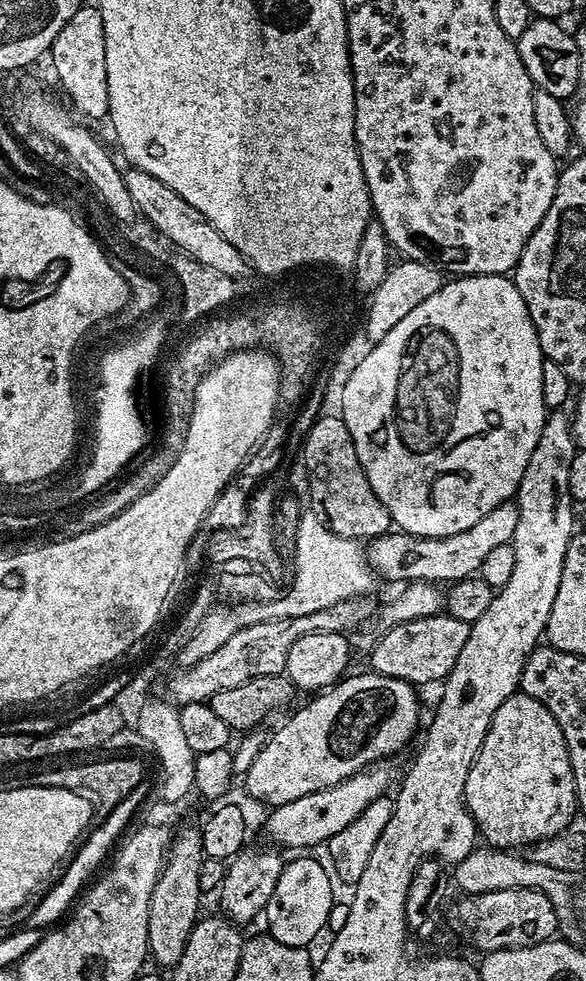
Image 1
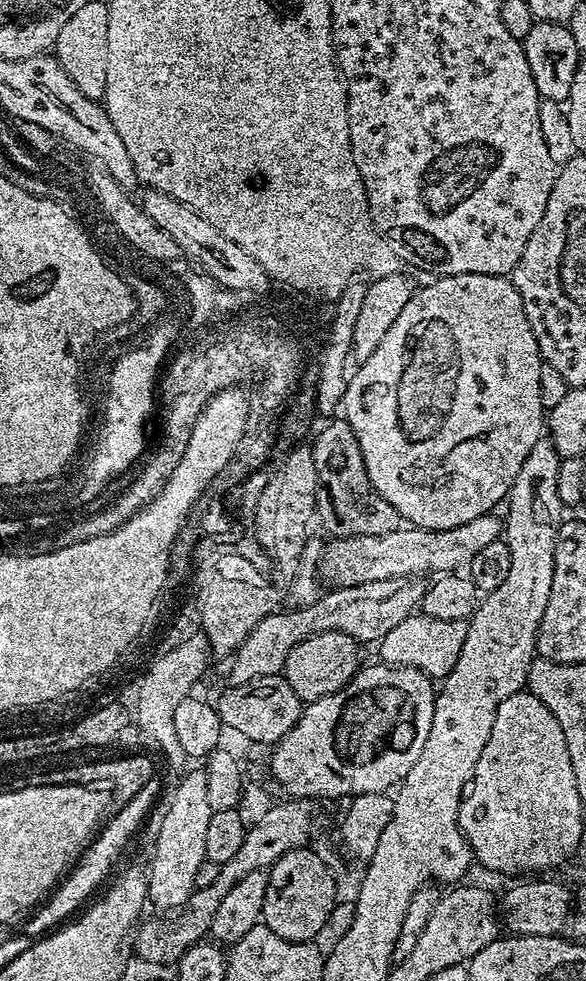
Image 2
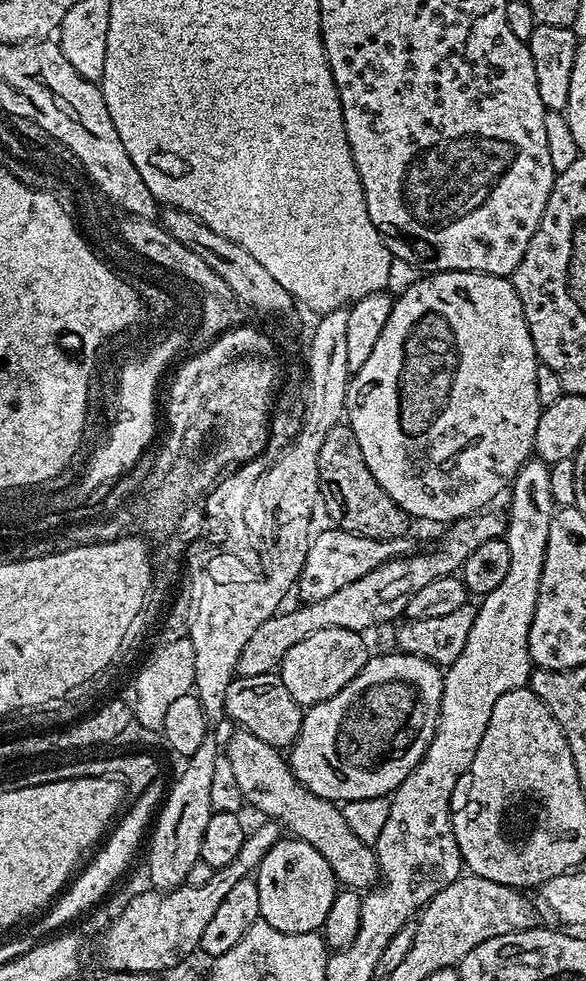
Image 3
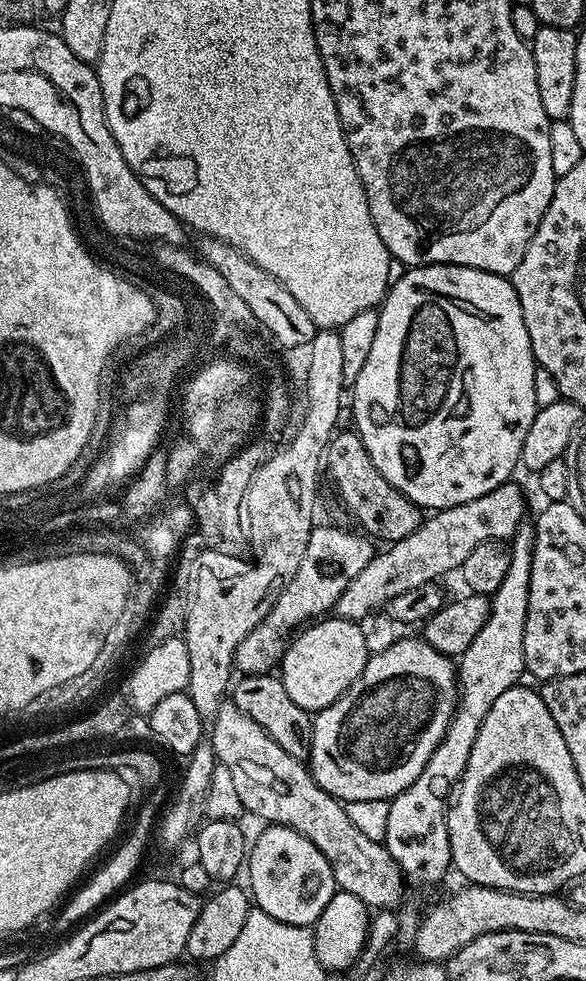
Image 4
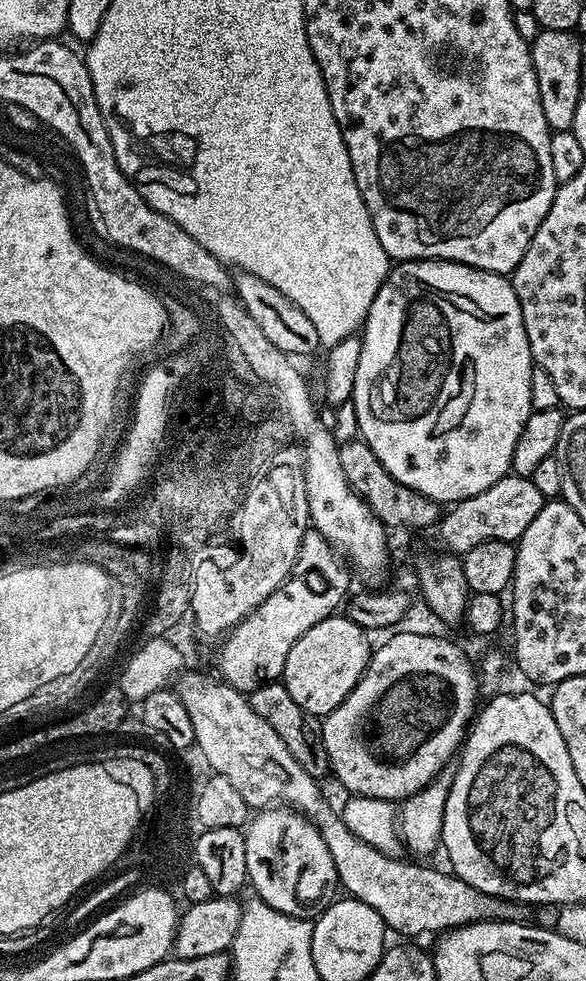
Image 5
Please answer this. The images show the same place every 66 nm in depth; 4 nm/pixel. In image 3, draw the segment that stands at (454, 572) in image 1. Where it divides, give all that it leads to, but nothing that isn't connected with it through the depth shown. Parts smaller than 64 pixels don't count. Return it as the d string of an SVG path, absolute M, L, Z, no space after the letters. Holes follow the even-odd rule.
M328 526L325 532L317 531L309 543L306 562L300 571L298 592L300 588L301 597L299 599L309 602L330 598L334 590L342 590L342 586L350 586L350 582L358 582L358 578L370 574L370 570L382 566L387 560L409 555L413 551L412 539L411 535L399 536L393 540L362 538L358 534L350 534L335 526Z

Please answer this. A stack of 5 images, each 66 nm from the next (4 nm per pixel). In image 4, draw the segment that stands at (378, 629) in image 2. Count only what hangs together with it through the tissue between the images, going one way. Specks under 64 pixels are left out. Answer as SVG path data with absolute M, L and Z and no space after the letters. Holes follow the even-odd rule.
M509 482L490 490L490 494L482 494L482 498L474 498L474 502L462 502L462 506L439 509L435 514L429 515L432 517L429 520L427 517L420 528L414 530L414 534L389 543L385 552L377 551L373 555L366 570L362 570L362 574L358 574L358 578L354 578L354 582L350 582L346 590L342 590L334 609L335 615L342 620L363 621L362 618L367 612L372 612L375 608L383 609L394 598L398 598L398 594L406 594L406 590L414 590L414 586L439 581L439 576L444 576L447 572L455 573L466 562L466 557L474 551L474 546L482 546L482 542L491 540L511 541L525 523L524 511L527 508L523 490L516 482Z

